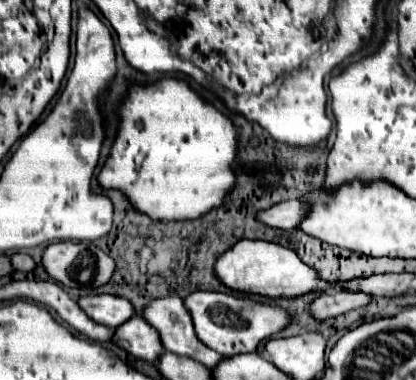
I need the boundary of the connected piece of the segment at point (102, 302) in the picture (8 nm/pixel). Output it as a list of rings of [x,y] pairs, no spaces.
[[[87,295],[79,299],[79,305],[93,317],[93,321],[113,329],[133,317],[131,301],[113,295]]]

